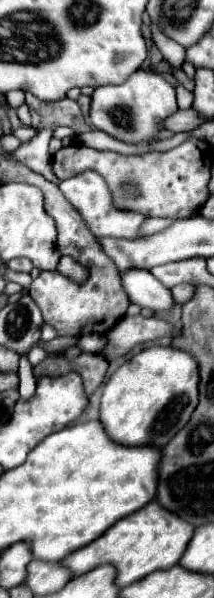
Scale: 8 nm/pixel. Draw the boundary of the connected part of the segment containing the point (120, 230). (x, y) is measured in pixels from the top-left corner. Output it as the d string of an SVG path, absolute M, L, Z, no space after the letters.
M92 170L82 172L82 174L74 176L74 178L62 180L60 190L70 200L70 204L74 208L78 208L78 212L82 214L82 218L86 220L86 224L92 230L94 236L98 236L98 238L100 236L112 236L112 238L128 238L128 240L130 238L142 238L140 228L142 228L146 216L130 212L130 210L120 210L118 206L114 206L112 194L110 194L104 178L100 178L100 174L96 174Z

